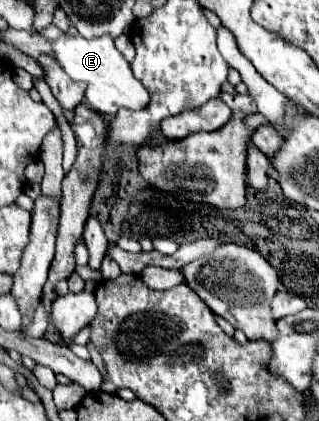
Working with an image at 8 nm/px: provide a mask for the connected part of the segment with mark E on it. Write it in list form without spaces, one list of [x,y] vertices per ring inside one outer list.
[[[64,34],[60,40],[52,42],[52,46],[54,46],[54,56],[58,64],[66,70],[66,74],[86,84],[86,100],[96,112],[104,116],[116,116],[120,108],[144,110],[146,104],[150,102],[148,90],[134,78],[130,64],[116,50],[112,38],[102,36],[102,38],[86,40],[80,34],[76,36]]]

